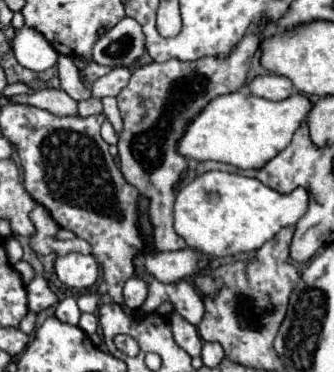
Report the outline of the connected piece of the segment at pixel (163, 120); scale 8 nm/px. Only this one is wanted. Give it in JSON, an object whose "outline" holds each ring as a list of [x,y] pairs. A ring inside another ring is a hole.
{"outline":[[[250,30],[246,38],[226,56],[214,58],[204,56],[198,60],[166,60],[166,62],[150,62],[132,72],[128,86],[118,94],[118,108],[124,120],[124,132],[118,140],[120,150],[120,170],[132,186],[138,188],[140,194],[150,198],[150,220],[154,226],[154,244],[156,250],[180,250],[186,242],[172,228],[172,206],[174,194],[168,194],[178,182],[180,174],[188,168],[188,160],[178,154],[178,144],[186,134],[186,128],[192,120],[218,96],[238,92],[246,82],[246,74],[252,62],[254,52],[258,50],[258,30]]]}

